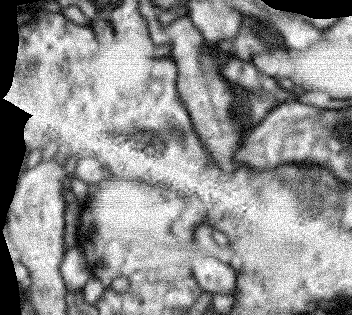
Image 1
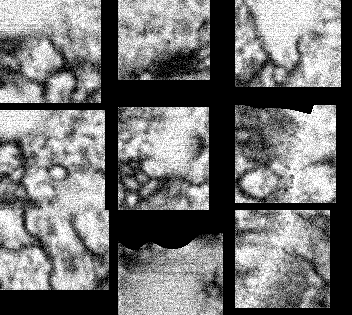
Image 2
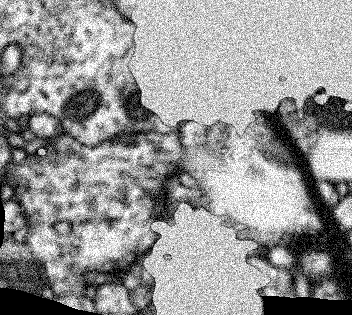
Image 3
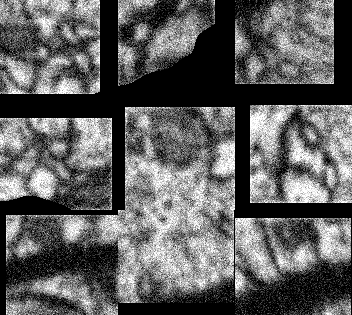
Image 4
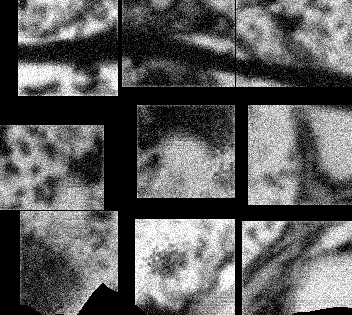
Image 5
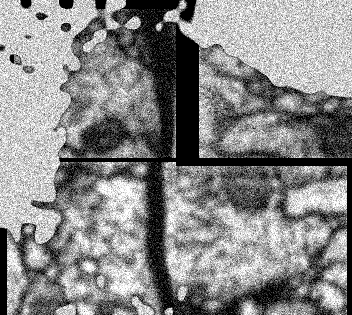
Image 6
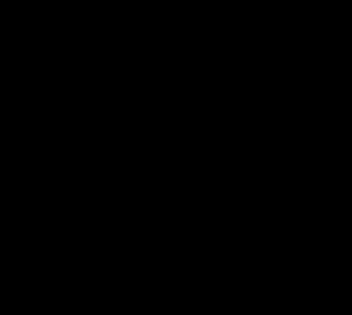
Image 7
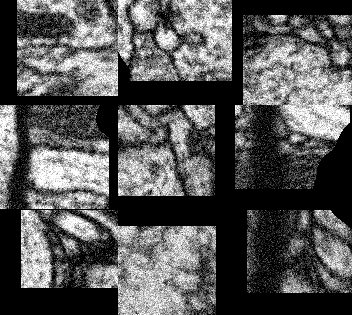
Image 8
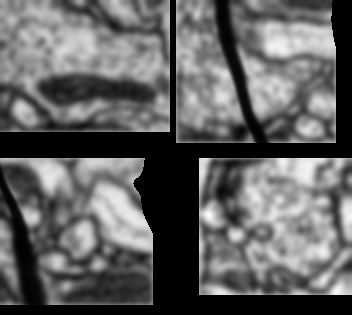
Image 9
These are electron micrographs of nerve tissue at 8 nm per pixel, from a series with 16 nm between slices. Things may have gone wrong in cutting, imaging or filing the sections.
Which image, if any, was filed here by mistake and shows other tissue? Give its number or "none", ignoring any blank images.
5

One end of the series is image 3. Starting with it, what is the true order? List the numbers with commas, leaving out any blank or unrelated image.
3, 2, 6, 4, 1, 9, 8

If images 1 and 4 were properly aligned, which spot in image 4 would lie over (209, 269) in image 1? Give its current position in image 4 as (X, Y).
(300, 189)

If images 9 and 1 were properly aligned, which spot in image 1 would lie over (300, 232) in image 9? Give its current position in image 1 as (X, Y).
(158, 282)

